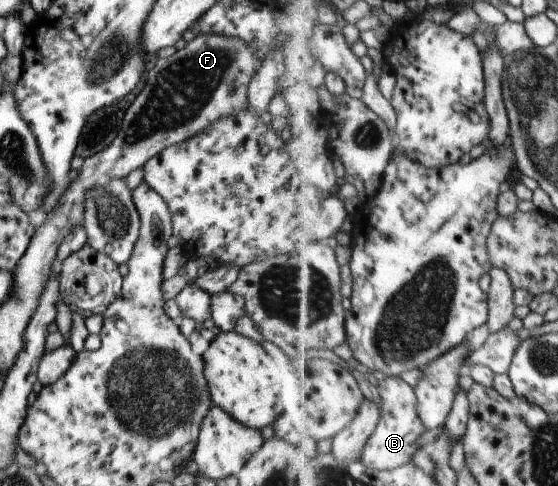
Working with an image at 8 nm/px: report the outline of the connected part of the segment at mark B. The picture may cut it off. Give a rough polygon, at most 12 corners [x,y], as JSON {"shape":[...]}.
{"shape":[[403,378],[377,388],[382,417],[361,460],[395,470],[414,462],[428,429]]}

